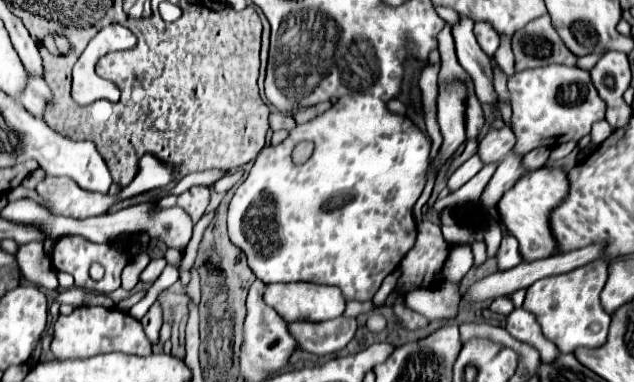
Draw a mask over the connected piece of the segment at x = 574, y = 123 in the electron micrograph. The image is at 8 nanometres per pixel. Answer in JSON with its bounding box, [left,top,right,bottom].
[507,65,605,155]

